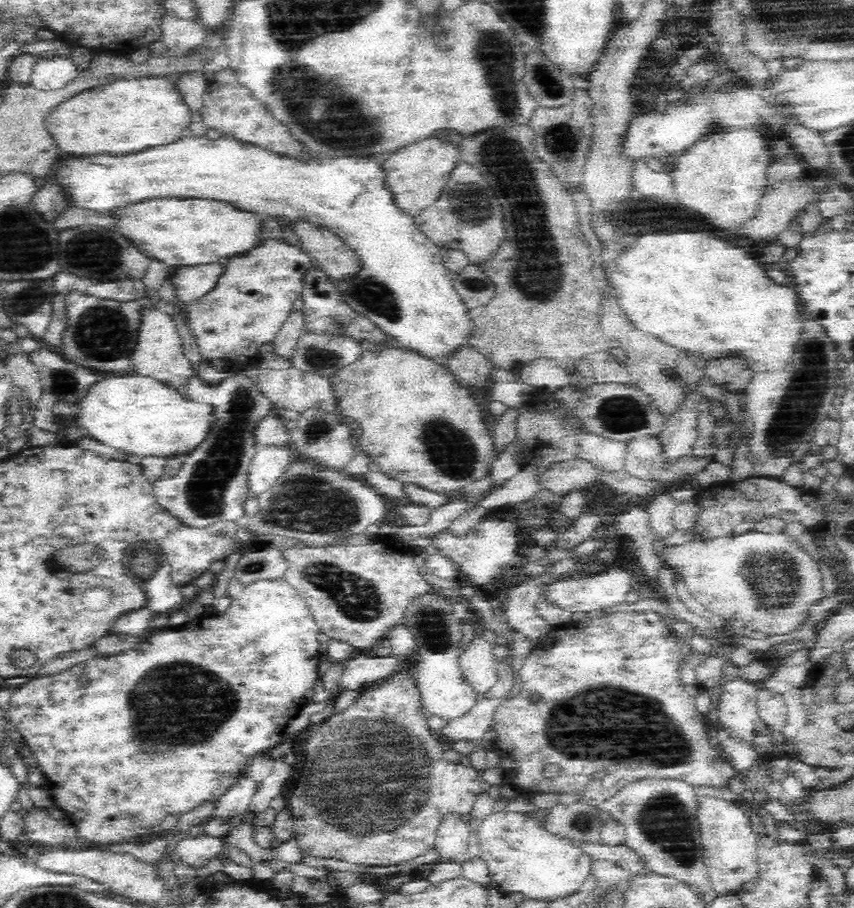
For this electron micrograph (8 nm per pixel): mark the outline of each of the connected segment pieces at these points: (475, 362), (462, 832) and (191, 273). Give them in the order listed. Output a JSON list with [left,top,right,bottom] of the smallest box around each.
[[446,347,495,388],[434,815,471,861],[170,263,223,306]]

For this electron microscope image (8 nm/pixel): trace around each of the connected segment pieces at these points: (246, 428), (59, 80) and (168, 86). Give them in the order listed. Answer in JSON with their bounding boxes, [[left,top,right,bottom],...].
[[154,370,272,526],[28,56,78,90],[47,76,192,156]]

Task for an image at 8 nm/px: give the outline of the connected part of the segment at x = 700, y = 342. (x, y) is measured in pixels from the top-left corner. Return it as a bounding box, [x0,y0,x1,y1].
[612,232,806,372]

